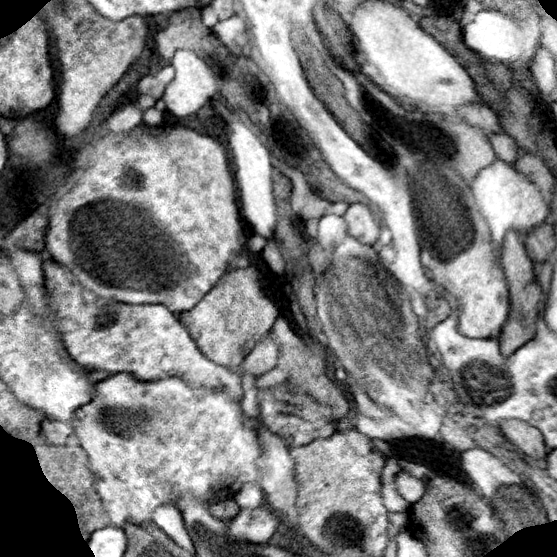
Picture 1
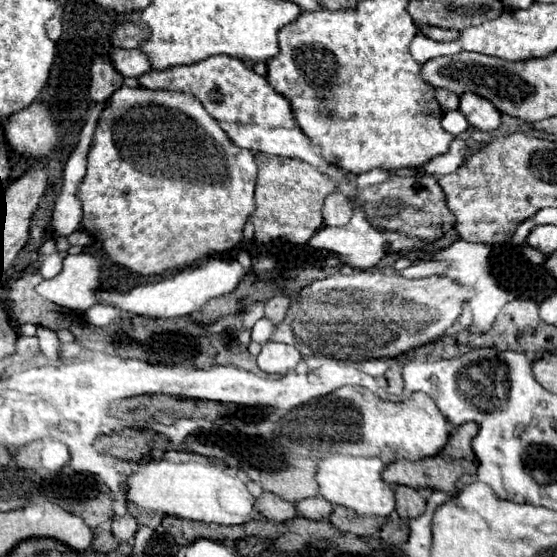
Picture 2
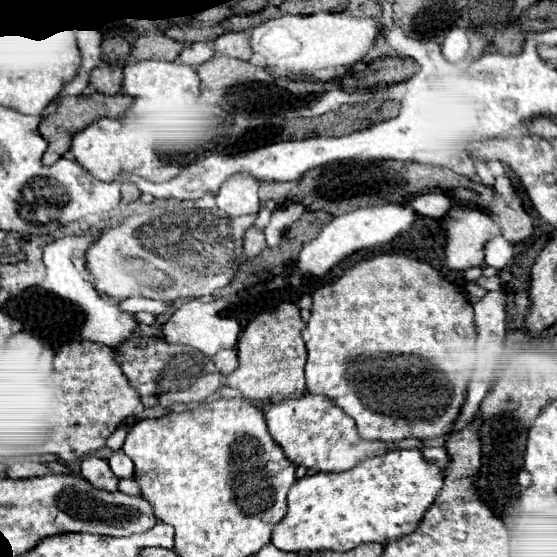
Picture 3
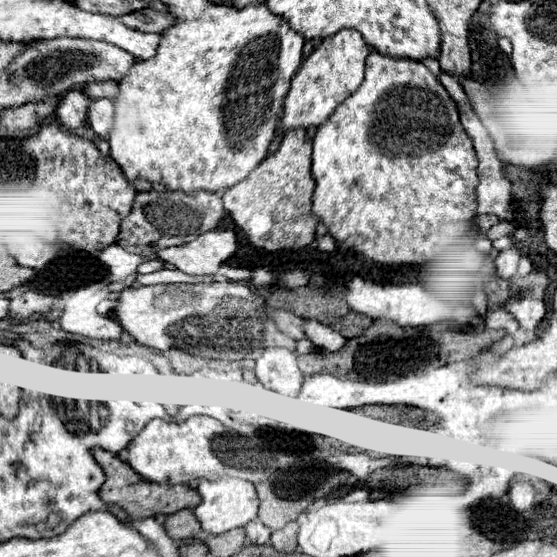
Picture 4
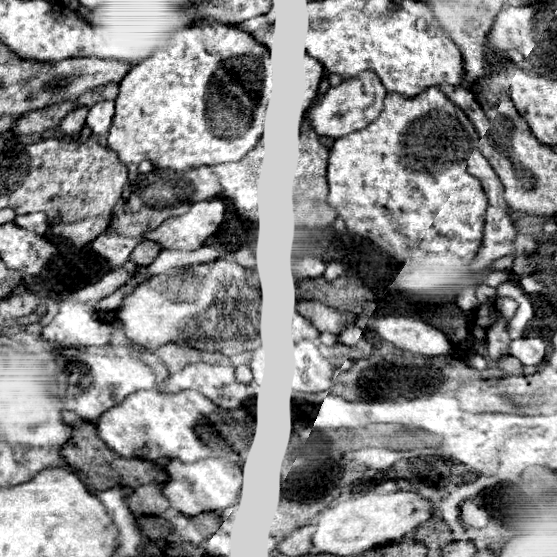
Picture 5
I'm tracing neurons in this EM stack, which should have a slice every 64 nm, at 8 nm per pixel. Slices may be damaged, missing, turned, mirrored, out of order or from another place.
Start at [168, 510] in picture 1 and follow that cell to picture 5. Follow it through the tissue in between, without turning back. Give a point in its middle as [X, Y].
[37, 30]

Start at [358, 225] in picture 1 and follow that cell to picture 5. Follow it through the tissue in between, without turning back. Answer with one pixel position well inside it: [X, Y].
[302, 367]

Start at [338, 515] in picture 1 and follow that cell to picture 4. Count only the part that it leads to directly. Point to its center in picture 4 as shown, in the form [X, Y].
[84, 197]

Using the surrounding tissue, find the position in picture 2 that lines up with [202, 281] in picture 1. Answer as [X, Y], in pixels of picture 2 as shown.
[243, 188]

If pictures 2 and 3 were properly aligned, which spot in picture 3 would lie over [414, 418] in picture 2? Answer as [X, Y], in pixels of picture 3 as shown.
[107, 156]

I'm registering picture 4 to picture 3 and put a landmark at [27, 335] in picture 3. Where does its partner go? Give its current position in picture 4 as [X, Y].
[36, 263]

